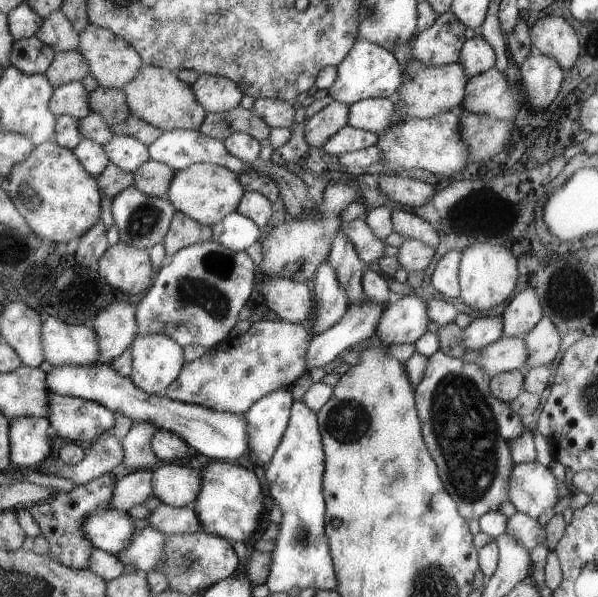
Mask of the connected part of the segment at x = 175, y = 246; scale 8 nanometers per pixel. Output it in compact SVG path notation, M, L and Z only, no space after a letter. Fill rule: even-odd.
M182 212L174 214L170 232L166 234L162 245L168 256L173 256L181 249L197 245L205 241L211 241L213 227L198 223Z

